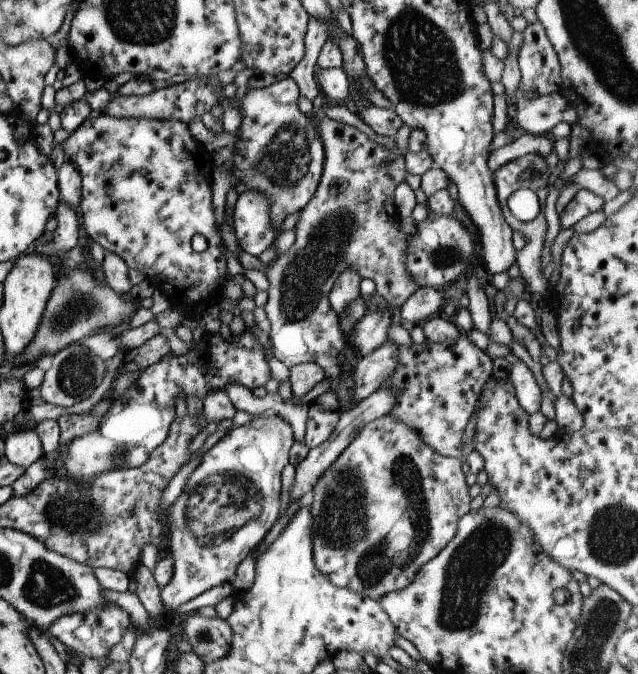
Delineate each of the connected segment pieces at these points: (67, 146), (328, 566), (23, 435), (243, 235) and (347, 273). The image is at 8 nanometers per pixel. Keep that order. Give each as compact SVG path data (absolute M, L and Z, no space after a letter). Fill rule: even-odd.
M101 113L90 114L69 137L59 143L59 148L63 150L63 156L75 166L75 172L81 176L81 196L77 215L79 216L82 235L100 244L105 251L116 254L125 262L129 270L141 272L146 284L157 287L167 297L171 308L178 308L183 312L184 309L191 308L193 311L200 311L205 308L215 293L221 286L221 282L228 275L225 258L223 258L223 244L219 238L219 230L215 226L215 214L213 214L212 188L209 177L209 166L206 158L198 156L195 151L195 142L191 141L191 134L187 125L179 120L147 120L147 118L115 118ZM199 234L206 240L206 248L201 252L193 251L191 248L191 238Z
M383 415L365 424L311 488L309 514L315 568L335 586L376 603L388 592L403 590L419 568L453 538L458 520L469 511L471 498L464 470L459 459L435 454L417 432L411 432L393 416Z
M31 428L11 432L3 439L3 446L2 459L23 468L39 460L43 454L37 433Z
M245 190L237 195L232 213L233 232L237 244L243 252L256 256L261 254L267 247L272 247L278 231L275 231L269 222L269 202L267 198L257 190Z
M345 268L335 279L327 298L329 308L335 312L338 321L347 312L349 304L355 302L360 296L358 293L359 281L360 278L357 276L357 272L351 270L351 268Z

